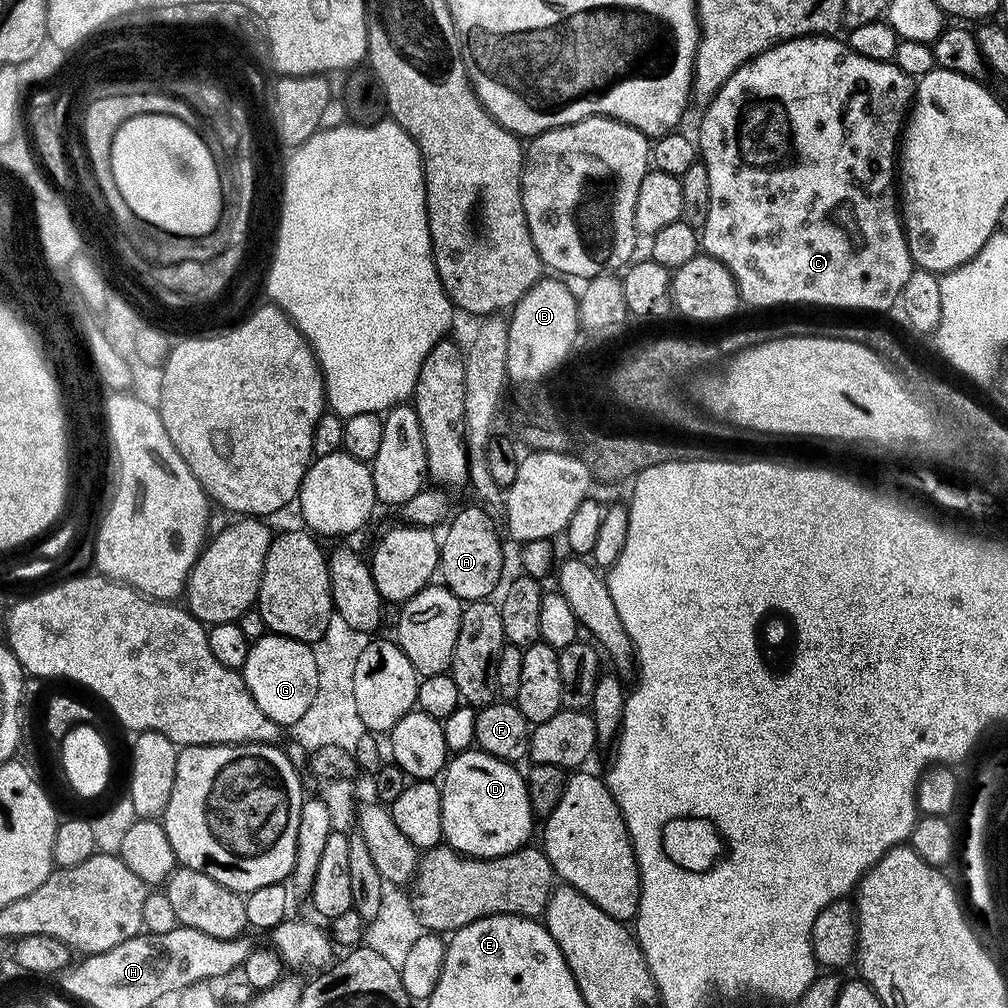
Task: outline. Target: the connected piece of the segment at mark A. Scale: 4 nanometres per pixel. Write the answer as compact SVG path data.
M483 506L464 508L454 516L447 521L448 529L444 536L442 532L440 540L439 579L461 602L489 599L493 595L491 592L501 587L500 571L504 568L504 548L500 545L497 521Z

